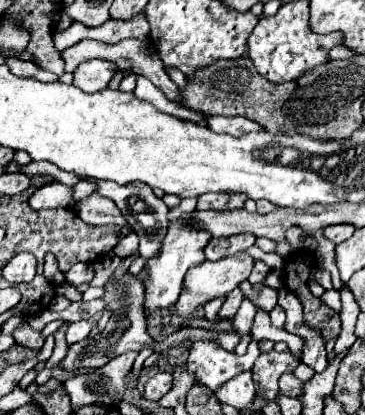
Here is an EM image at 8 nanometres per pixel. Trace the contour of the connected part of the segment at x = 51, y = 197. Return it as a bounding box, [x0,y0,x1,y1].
[28,183,72,209]

